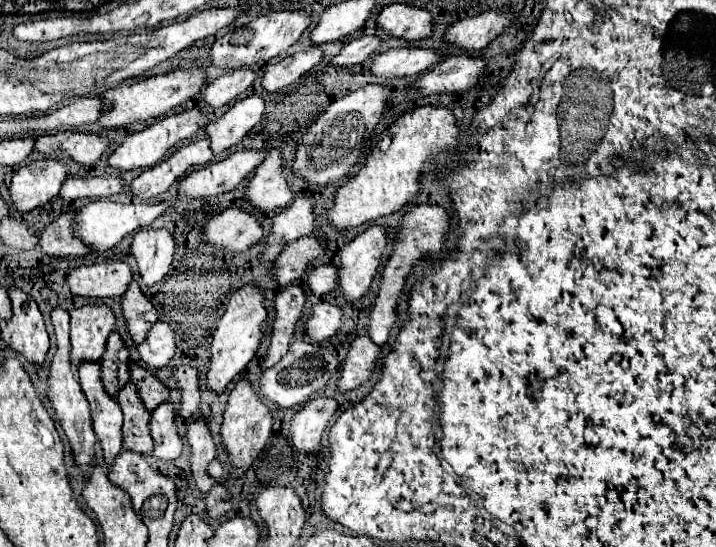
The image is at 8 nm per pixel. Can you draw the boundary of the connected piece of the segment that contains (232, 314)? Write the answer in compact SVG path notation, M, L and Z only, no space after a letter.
M252 285L242 287L240 291L236 291L228 305L226 305L226 313L220 317L218 321L218 329L214 331L212 337L212 345L210 345L210 365L208 365L208 373L206 373L206 387L214 393L222 393L226 389L226 385L240 375L248 361L254 357L260 339L262 339L262 323L266 321L266 307L264 307L264 297L258 289L254 289Z

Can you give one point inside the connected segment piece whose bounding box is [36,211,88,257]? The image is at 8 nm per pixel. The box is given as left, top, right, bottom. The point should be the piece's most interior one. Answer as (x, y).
(56, 240)

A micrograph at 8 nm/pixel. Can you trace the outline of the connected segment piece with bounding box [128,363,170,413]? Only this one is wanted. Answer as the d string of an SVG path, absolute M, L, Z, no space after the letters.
M128 363L128 371L130 371L130 379L132 383L138 387L138 395L144 403L144 407L152 413L160 403L164 403L168 399L168 389L156 379L152 377L144 367L140 367L138 363Z

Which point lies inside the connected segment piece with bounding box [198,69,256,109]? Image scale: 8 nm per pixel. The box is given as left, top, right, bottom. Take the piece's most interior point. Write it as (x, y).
(221, 91)

